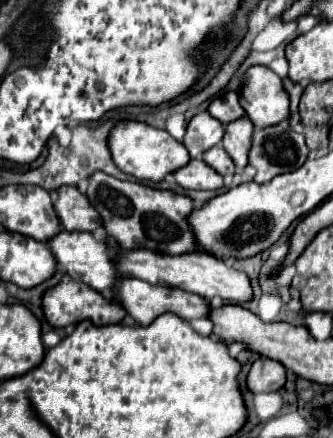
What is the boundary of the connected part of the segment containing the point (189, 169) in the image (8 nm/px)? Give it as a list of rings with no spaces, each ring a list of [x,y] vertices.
[[[190,159],[188,165],[180,167],[174,173],[174,179],[184,189],[220,189],[224,187],[224,179],[212,167],[208,167],[202,159]]]

